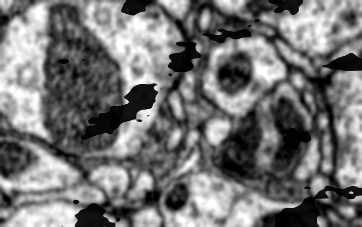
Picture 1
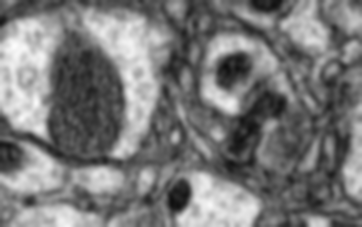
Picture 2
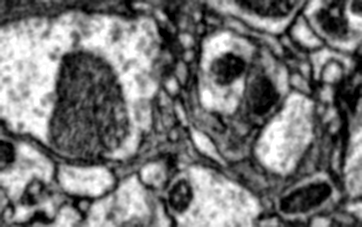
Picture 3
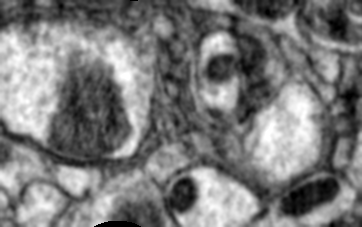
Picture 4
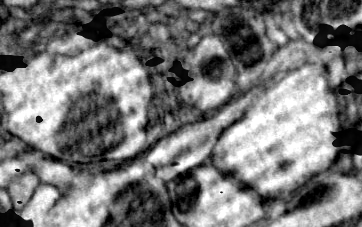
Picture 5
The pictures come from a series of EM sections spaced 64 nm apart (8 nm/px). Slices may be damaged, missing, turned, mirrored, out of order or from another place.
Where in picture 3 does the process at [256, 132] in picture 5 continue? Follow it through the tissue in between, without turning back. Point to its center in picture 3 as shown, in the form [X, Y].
[285, 141]

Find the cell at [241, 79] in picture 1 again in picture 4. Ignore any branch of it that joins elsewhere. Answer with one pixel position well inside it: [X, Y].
[219, 54]

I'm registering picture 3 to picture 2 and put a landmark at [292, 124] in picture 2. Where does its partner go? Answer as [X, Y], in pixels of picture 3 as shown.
[292, 124]

